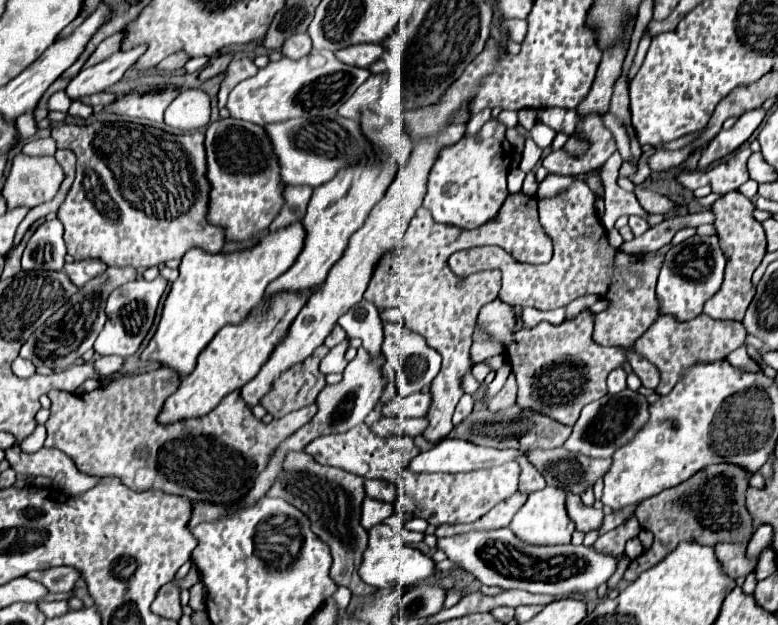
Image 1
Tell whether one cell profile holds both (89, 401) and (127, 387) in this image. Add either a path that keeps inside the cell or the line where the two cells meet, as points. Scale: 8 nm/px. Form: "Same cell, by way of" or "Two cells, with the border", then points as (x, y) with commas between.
Same cell, by way of (108, 395)

